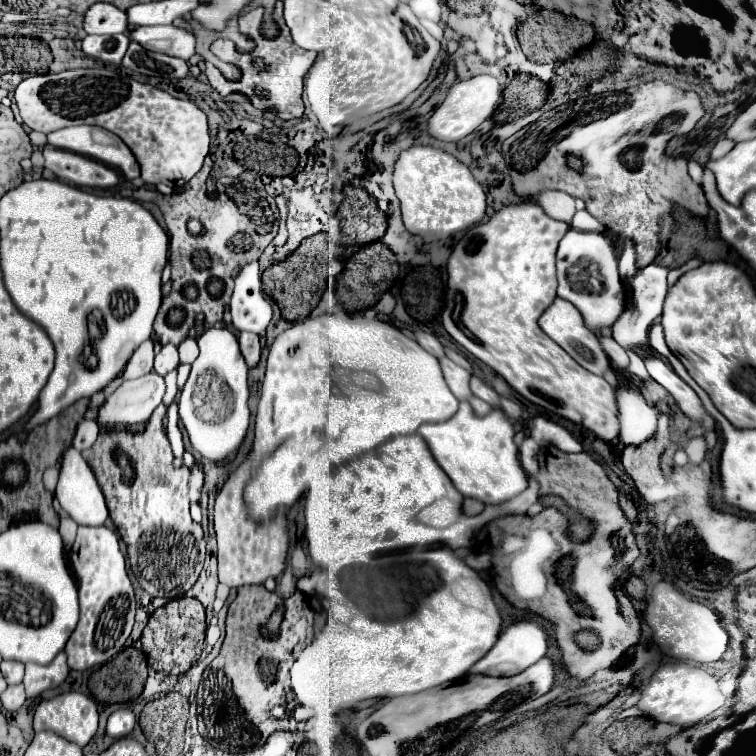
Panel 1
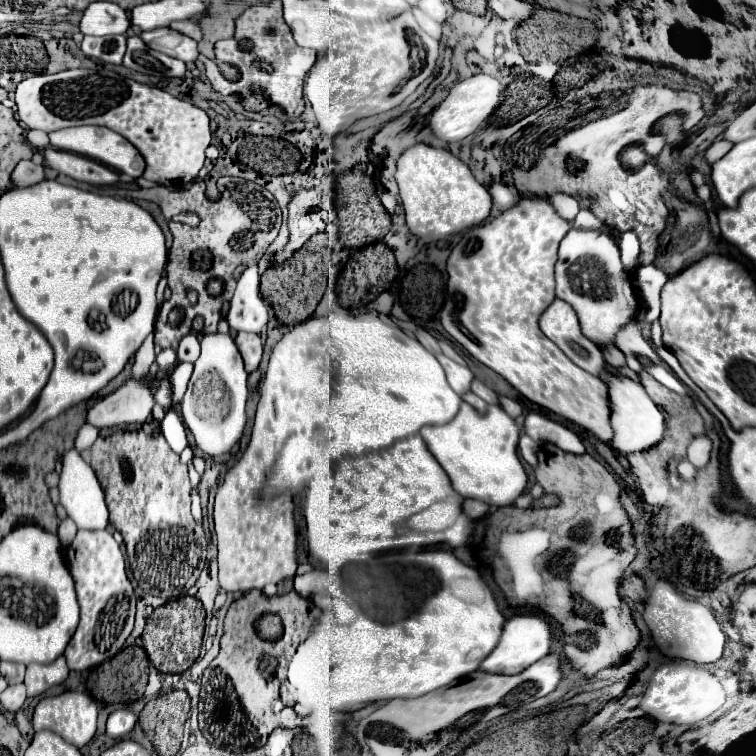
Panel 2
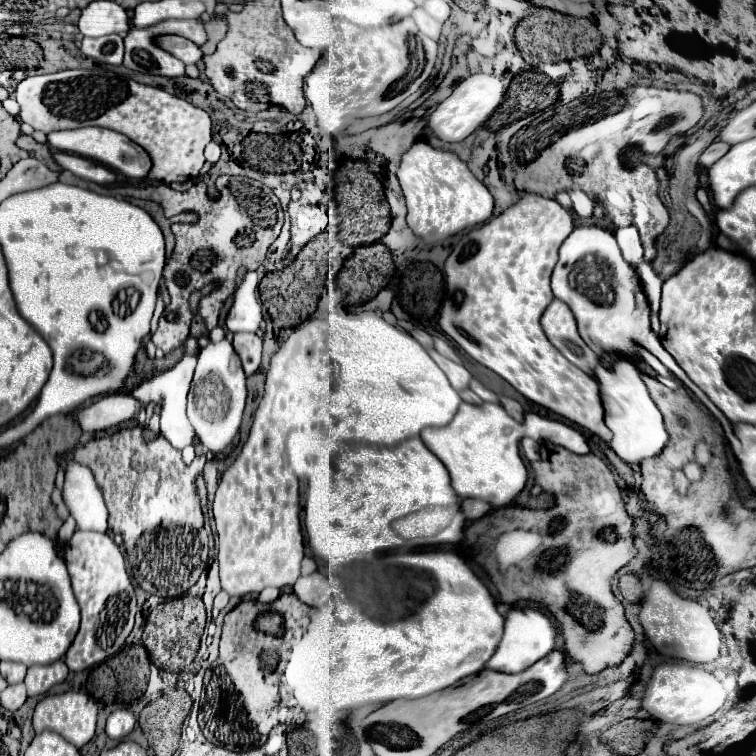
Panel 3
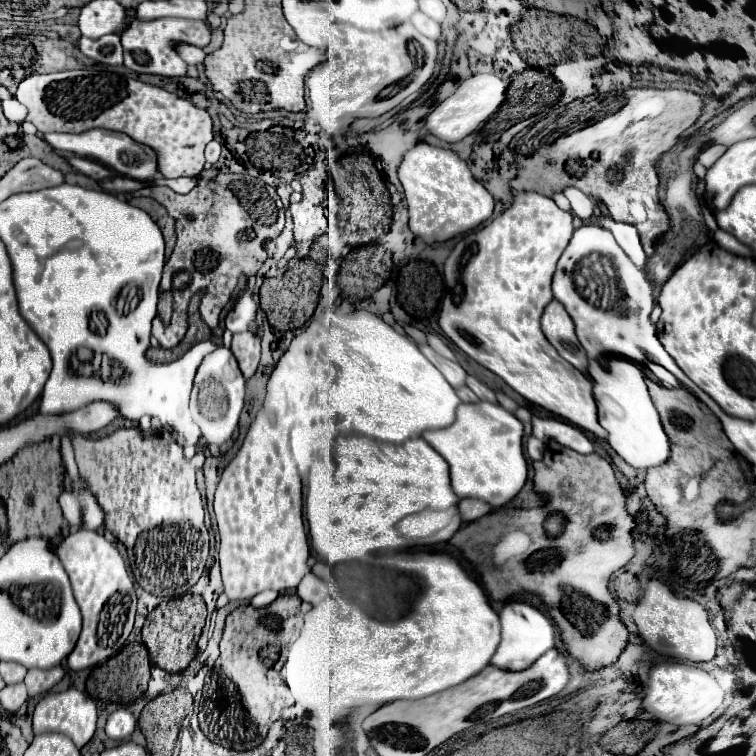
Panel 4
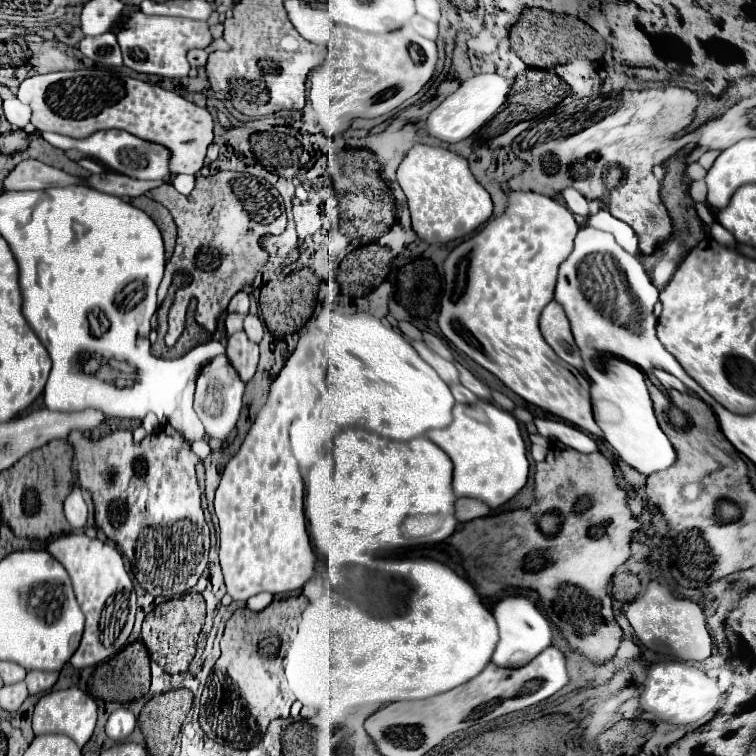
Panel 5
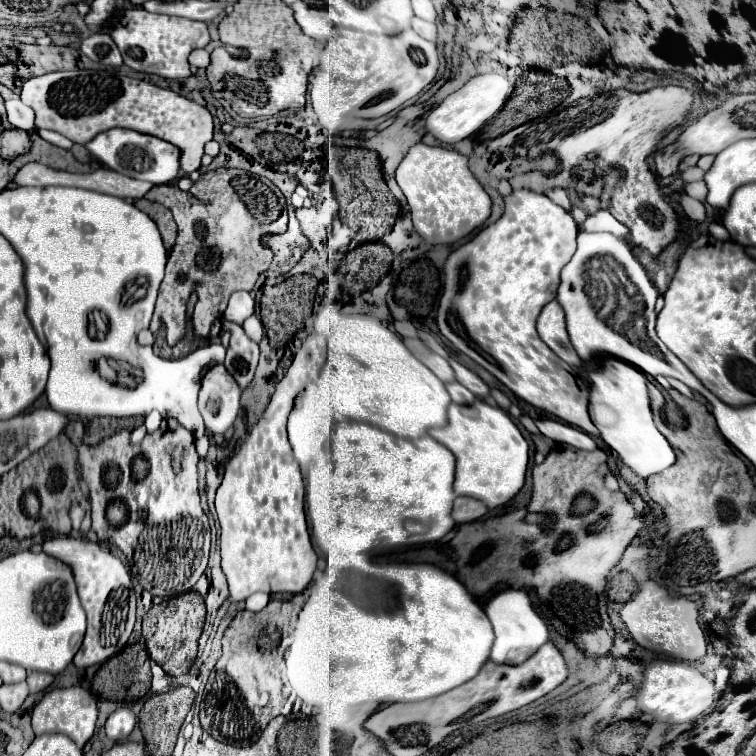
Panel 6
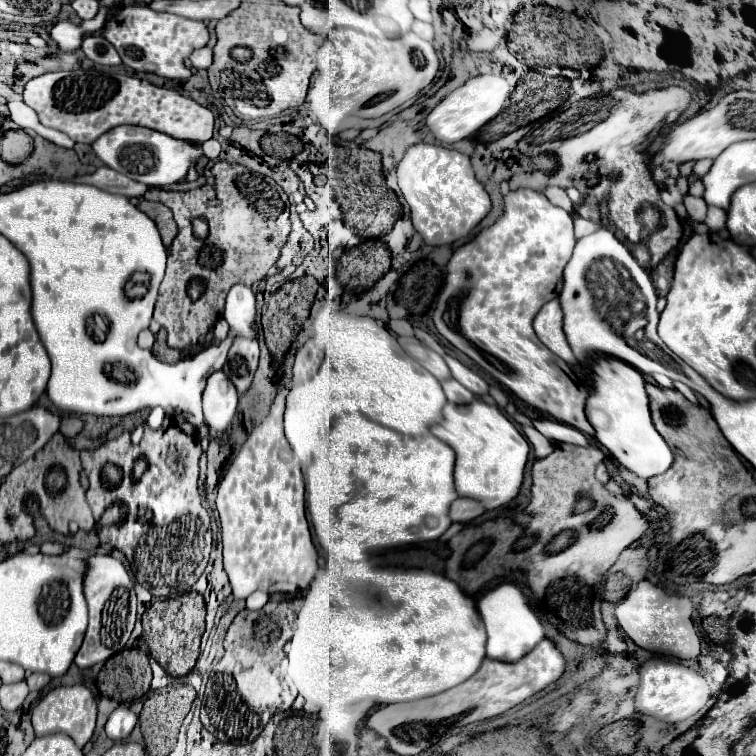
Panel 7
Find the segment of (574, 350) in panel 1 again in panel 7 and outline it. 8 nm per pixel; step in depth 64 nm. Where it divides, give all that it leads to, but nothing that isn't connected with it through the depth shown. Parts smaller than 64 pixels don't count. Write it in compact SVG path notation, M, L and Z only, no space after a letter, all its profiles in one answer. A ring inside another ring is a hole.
M550 300L540 308L534 318L534 332L544 346L548 346L556 356L560 356L566 364L576 364L576 358L566 342L562 332L562 310L558 300Z

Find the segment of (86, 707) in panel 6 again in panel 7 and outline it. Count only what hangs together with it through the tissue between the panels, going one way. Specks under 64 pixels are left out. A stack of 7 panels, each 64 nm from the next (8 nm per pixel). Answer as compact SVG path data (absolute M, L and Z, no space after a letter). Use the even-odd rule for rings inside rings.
M76 684L76 686L60 686L50 690L38 706L32 710L32 726L36 730L36 736L48 736L56 732L68 734L80 748L92 738L94 726L96 726L96 698L90 688Z

